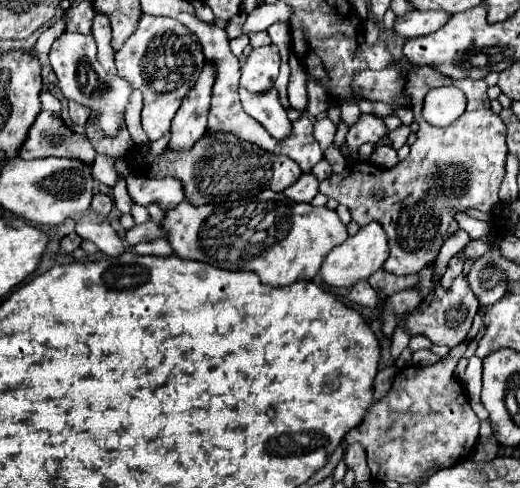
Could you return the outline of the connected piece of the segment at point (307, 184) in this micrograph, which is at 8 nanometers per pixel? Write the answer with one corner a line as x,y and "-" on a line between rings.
302,174
284,194
288,194
288,198
294,202
312,202
312,198
318,194
318,186
320,182
314,174

